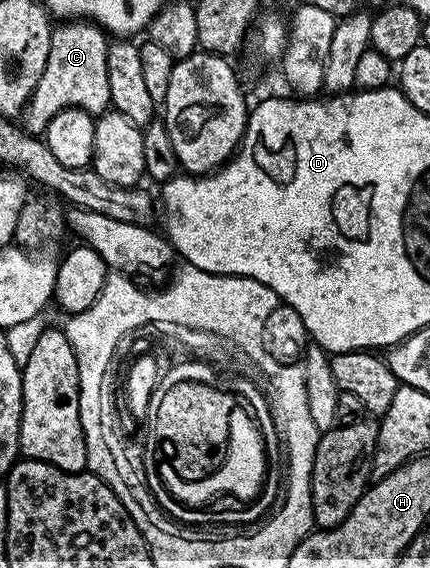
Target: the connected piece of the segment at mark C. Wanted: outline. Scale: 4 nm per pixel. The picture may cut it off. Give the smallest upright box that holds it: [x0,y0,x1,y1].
[22,19,110,135]

